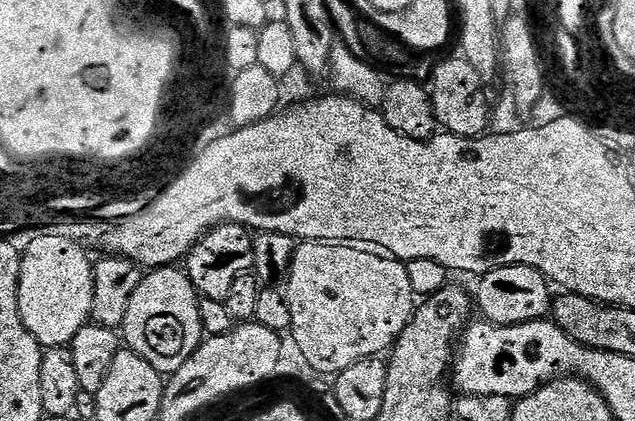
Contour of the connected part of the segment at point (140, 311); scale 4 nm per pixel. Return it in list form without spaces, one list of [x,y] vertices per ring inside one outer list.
[[[176,266],[152,268],[145,273],[142,284],[130,296],[122,338],[127,349],[142,356],[161,374],[175,374],[204,341],[204,321],[200,315],[200,295],[183,269]]]

